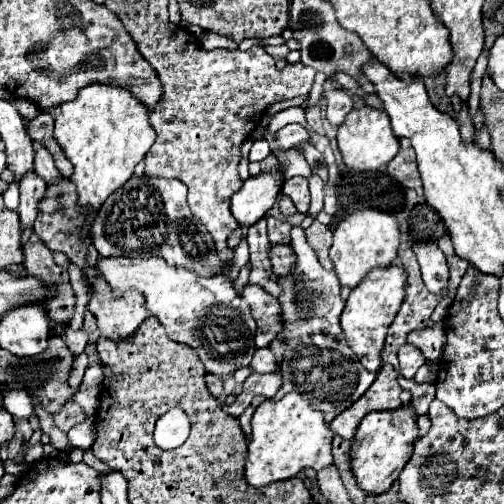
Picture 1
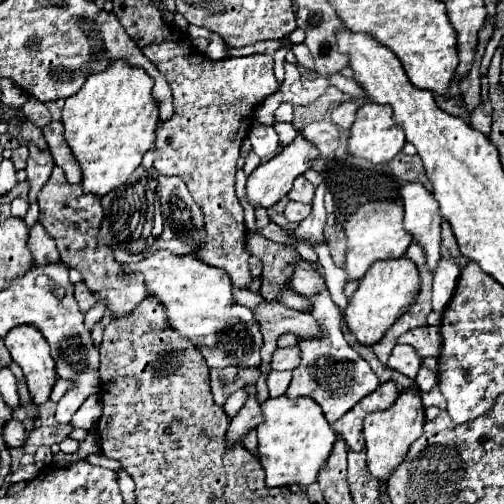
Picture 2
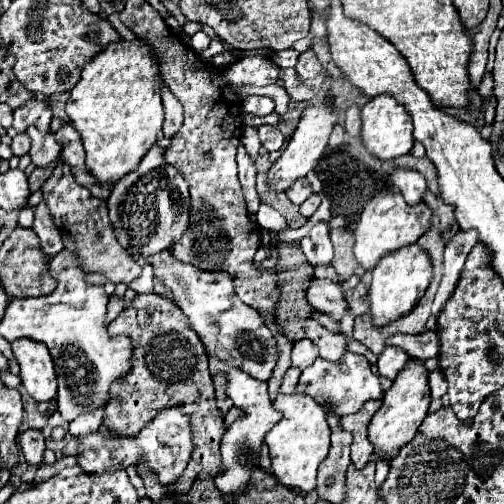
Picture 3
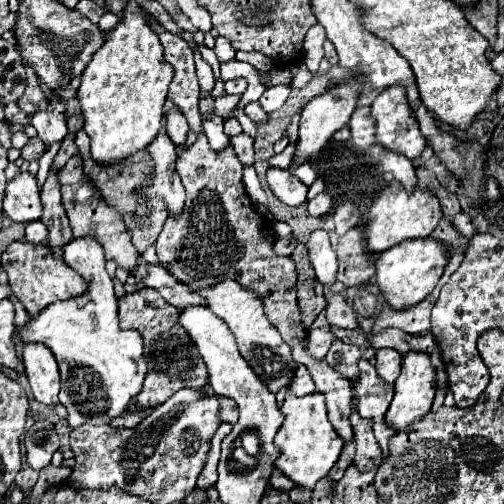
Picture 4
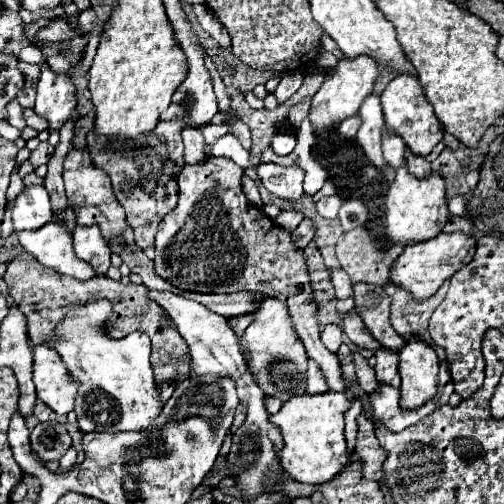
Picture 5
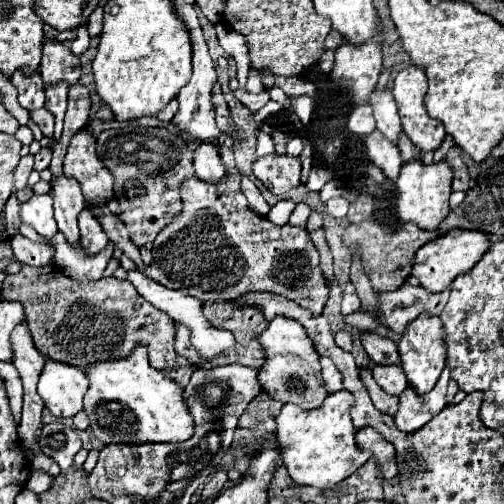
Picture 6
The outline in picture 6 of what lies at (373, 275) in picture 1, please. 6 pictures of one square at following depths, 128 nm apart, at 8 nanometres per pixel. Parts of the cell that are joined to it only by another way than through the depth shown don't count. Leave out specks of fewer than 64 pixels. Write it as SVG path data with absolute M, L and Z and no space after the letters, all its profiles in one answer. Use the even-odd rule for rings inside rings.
M460 228L450 230L444 236L438 236L432 242L424 244L414 254L414 258L410 260L412 262L410 276L416 278L422 288L426 288L430 292L442 292L444 288L448 288L452 284L454 276L458 276L462 272L468 272L480 260L480 256L488 250L488 246L490 246L490 242L488 242L488 236L484 232L460 230Z

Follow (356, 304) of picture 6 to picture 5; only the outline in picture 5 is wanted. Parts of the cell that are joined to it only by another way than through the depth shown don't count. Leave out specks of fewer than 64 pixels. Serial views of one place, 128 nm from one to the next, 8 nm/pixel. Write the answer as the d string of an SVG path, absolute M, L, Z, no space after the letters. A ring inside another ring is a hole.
M330 270L330 280L334 284L334 290L336 290L336 298L348 298L352 296L352 284L346 276L344 270Z

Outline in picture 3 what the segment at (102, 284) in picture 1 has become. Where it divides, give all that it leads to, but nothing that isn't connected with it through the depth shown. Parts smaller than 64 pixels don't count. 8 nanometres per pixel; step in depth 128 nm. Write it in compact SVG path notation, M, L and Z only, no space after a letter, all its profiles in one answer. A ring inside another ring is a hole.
M58 162L52 170L52 176L42 184L42 200L46 202L50 216L60 228L64 248L76 252L76 262L87 273L103 273L109 282L125 283L128 287L141 274L142 268L124 248L120 248L116 236L112 236L112 224L108 220L106 202L94 198L84 186L72 180L70 168L64 162Z

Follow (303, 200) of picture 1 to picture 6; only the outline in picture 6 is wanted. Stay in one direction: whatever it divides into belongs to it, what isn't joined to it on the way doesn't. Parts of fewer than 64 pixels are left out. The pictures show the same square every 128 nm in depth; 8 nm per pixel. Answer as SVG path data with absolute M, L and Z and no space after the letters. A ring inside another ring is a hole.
M262 156L254 162L254 176L276 196L300 186L302 164L294 156Z

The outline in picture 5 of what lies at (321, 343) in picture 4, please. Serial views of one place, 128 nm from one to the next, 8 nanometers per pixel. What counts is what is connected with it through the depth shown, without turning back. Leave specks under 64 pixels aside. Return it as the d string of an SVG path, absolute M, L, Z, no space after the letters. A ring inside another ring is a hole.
M336 324L324 326L322 332L320 332L320 340L322 340L322 344L324 344L330 352L336 354L338 348L340 348L340 344L342 344L342 330L340 330L340 326L336 326Z

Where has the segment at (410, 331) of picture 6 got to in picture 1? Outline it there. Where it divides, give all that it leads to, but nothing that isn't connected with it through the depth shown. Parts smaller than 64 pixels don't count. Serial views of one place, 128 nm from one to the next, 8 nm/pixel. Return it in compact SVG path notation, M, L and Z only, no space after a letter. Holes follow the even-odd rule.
M412 406L404 410L386 410L386 412L370 412L362 418L356 436L350 446L350 470L358 482L358 486L366 494L384 494L398 478L400 470L412 456L412 442L418 436L416 414Z

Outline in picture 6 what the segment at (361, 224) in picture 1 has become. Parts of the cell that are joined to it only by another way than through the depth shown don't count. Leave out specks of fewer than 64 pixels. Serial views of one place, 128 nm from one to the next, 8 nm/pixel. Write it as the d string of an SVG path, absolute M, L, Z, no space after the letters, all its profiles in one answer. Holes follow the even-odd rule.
M420 160L404 162L400 176L398 176L398 182L396 182L398 220L402 224L408 224L408 222L418 224L420 230L436 232L440 222L450 212L450 206L448 206L448 196L452 192L450 186L452 186L452 168L446 162L436 162L430 166L424 166Z

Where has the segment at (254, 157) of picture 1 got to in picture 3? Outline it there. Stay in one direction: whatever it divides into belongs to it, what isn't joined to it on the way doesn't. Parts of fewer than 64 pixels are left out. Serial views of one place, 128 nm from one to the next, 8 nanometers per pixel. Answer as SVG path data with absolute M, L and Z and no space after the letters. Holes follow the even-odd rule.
M262 124L262 126L258 126L256 130L258 130L258 138L260 138L264 150L272 152L272 150L280 150L280 148L282 148L284 136L282 136L282 132L280 132L278 128L274 128L274 126L270 126L270 124Z

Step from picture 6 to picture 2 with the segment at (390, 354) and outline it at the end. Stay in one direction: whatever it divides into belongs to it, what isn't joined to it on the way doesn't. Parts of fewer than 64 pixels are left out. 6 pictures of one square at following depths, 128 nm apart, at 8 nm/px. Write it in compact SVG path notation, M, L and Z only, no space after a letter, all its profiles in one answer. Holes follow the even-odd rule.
M298 260L294 264L294 272L288 284L292 290L296 290L302 296L312 296L312 292L316 292L316 288L326 288L324 278L312 268L312 264L308 264L306 260Z

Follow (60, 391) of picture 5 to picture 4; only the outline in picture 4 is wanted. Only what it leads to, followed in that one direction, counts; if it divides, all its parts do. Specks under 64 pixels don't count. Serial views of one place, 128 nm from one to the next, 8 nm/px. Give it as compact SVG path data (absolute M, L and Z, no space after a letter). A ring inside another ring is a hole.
M24 344L24 368L32 394L42 404L58 404L58 364L44 344Z

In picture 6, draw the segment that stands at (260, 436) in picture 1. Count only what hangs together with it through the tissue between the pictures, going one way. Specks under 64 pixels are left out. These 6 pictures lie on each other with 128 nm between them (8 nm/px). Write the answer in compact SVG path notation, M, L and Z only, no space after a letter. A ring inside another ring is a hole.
M340 390L328 394L322 406L318 408L304 410L292 404L282 406L282 412L276 418L276 442L280 448L282 464L288 468L288 474L296 484L332 488L346 476L356 472L370 458L368 450L362 452L354 444L356 428L350 418L352 400L354 396L350 392Z

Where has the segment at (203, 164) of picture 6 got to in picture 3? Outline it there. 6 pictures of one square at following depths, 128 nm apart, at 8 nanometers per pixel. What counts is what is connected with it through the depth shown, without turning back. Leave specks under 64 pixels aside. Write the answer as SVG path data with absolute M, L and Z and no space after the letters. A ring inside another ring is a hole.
M162 84L160 92L162 92L162 102L164 102L164 112L166 112L166 118L164 118L164 136L170 138L182 126L182 118L184 118L182 116L182 104L176 100L176 96L170 92L170 88L166 84Z

